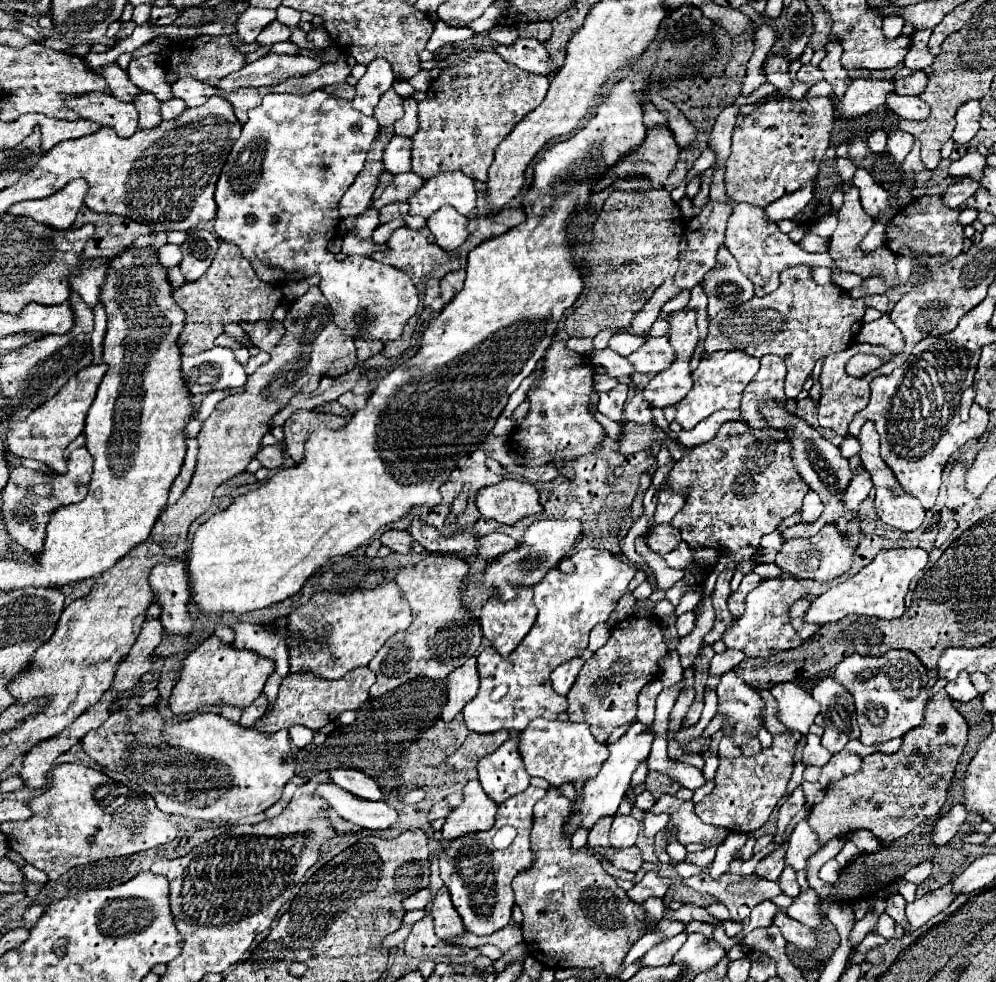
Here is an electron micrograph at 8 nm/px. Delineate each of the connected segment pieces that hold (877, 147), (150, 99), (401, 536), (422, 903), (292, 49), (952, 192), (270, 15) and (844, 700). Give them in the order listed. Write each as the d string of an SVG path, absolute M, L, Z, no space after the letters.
M876 129L868 137L868 147L874 153L882 153L886 149L886 141L888 141L888 133L884 129Z
M140 93L140 97L136 97L134 105L138 111L138 127L140 129L152 129L162 121L160 101L152 93Z
M386 531L380 537L382 545L390 547L396 553L422 553L424 547L418 545L418 541L412 541L412 535L408 531Z
M420 889L416 895L406 897L404 901L404 909L406 911L414 911L414 909L424 909L430 901L430 889Z
M286 41L271 45L269 53L295 55L298 54L299 51L300 48L298 46L291 41Z
M960 179L952 185L946 187L946 191L940 195L942 197L942 203L950 209L958 209L968 197L972 197L976 193L976 189L980 187L978 181L972 181L972 179Z
M248 7L244 13L238 15L236 19L236 37L242 43L254 43L258 33L276 19L276 11L272 9L256 9Z
M832 677L820 681L812 689L812 697L814 701L822 705L822 717L826 725L822 735L822 745L830 753L840 753L850 739L860 737L856 711L854 711L854 699Z

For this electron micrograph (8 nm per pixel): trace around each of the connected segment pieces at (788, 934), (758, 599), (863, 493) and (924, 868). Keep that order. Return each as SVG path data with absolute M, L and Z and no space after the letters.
M778 911L774 917L774 925L780 929L780 933L784 935L784 939L788 943L792 943L796 949L800 951L814 951L818 945L818 933L798 921L794 921L792 917L788 917L786 913Z
M790 575L762 581L754 591L748 593L746 603L744 603L746 605L744 613L740 617L732 619L732 623L728 625L722 641L726 643L726 647L738 649L746 657L770 657L770 655L776 655L780 651L800 647L802 639L798 637L798 633L790 625L788 609L794 601L798 601L804 595L806 593L798 585L798 581Z
M858 457L849 459L849 464L854 477L850 481L848 489L844 489L844 509L856 511L858 505L868 497L873 487L873 483L871 478L869 478L868 473L865 472Z
M928 859L928 861L923 861L919 865L916 865L912 871L908 871L906 873L906 877L904 877L904 881L910 881L910 883L914 883L914 885L920 885L928 875L930 875L930 871L932 871L933 861L932 859Z

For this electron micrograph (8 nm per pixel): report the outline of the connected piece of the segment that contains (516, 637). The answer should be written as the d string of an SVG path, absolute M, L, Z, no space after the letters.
M520 589L518 597L512 601L498 601L498 599L490 599L484 603L482 607L482 615L480 615L480 625L482 625L482 633L484 637L488 637L494 645L494 649L500 655L508 655L512 653L518 643L524 639L524 635L532 629L536 621L536 605L532 601L532 589Z

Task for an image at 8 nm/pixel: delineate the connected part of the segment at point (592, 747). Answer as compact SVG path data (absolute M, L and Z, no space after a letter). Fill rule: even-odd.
M534 719L520 733L520 755L530 777L544 777L550 785L560 787L578 779L592 779L600 771L600 765L608 759L608 747L592 737L588 725L572 721L548 721Z

